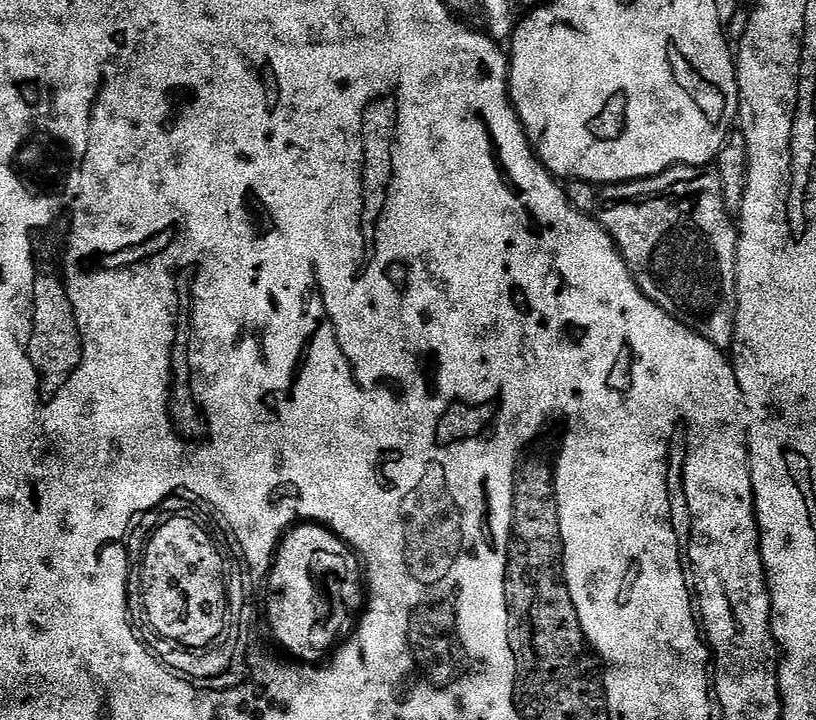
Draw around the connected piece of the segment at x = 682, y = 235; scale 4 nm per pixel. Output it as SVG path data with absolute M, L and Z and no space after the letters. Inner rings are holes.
M681 166L668 168L661 176L605 187L600 192L598 219L601 226L608 231L610 238L615 242L621 258L626 262L626 266L634 278L634 282L640 287L640 293L646 298L650 298L650 302L657 304L666 314L673 316L679 324L684 324L691 332L696 332L702 338L706 338L715 348L721 350L731 349L732 342L736 338L736 237L738 228L733 217L726 210L722 198L720 178L715 171L705 170L700 166Z

